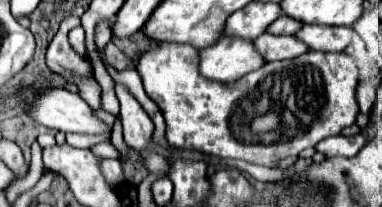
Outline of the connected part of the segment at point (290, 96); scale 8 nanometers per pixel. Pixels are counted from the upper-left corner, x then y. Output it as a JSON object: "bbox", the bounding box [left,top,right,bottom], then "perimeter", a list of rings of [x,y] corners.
{"bbox":[137,41,359,167],"perimeter":[[[157,41],[153,49],[141,55],[137,71],[143,79],[145,93],[157,103],[167,123],[167,141],[173,147],[197,149],[207,155],[223,159],[243,159],[247,163],[277,167],[287,157],[297,157],[303,149],[315,147],[321,139],[339,135],[345,127],[351,127],[359,115],[357,105],[357,65],[355,59],[345,53],[319,53],[309,51],[301,57],[277,63],[265,63],[259,71],[253,71],[233,83],[219,83],[205,79],[197,71],[199,49],[187,43]]]}

